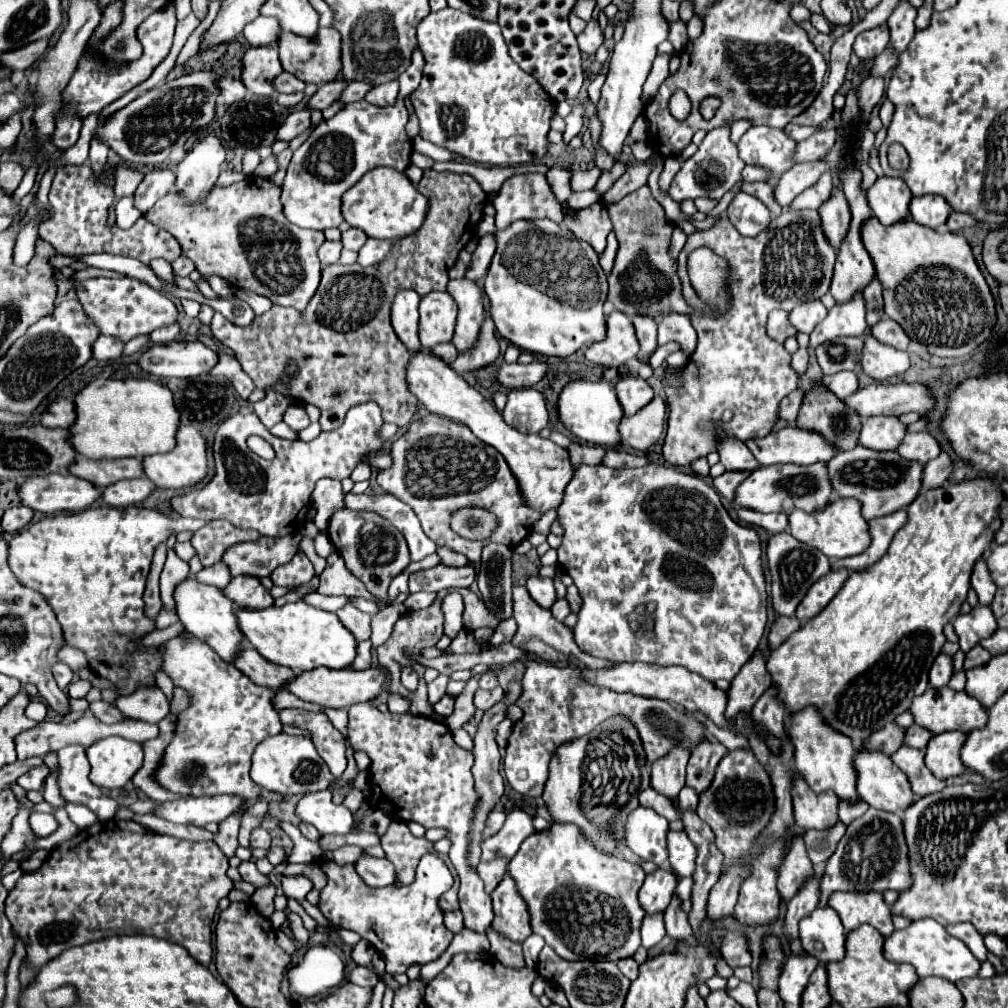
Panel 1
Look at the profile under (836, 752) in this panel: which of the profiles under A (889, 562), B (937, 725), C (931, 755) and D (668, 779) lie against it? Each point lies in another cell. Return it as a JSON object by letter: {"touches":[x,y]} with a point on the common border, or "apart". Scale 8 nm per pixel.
{"A":{"touches":[824,723]},"B":"apart","C":"apart","D":"apart"}

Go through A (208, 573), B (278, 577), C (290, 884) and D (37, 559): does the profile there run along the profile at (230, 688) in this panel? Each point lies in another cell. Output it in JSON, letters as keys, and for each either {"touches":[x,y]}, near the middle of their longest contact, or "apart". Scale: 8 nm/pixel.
{"A":"apart","B":"apart","C":"apart","D":{"touches":[159,657]}}

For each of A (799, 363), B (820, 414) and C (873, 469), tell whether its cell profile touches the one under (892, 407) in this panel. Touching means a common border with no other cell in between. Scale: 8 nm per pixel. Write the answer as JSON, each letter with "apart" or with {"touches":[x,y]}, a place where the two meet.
{"A":"apart","B":{"touches":[850,409]},"C":"apart"}

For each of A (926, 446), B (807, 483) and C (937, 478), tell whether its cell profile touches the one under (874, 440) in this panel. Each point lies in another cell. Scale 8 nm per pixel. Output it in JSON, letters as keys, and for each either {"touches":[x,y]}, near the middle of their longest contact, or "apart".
{"A":{"touches":[900,441]},"B":"apart","C":"apart"}

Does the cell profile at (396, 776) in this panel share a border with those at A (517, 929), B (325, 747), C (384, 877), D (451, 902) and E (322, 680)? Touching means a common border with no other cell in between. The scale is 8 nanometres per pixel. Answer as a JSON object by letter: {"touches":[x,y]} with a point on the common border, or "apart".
{"A":{"touches":[492,909]},"B":{"touches":[346,742]},"C":"apart","D":{"touches":[458,878]},"E":{"touches":[360,702]}}

